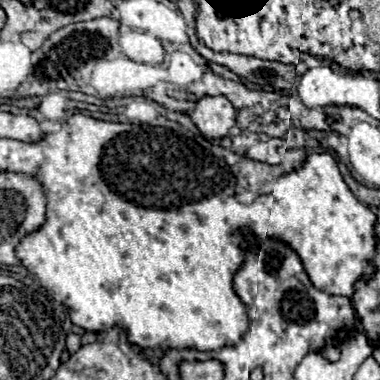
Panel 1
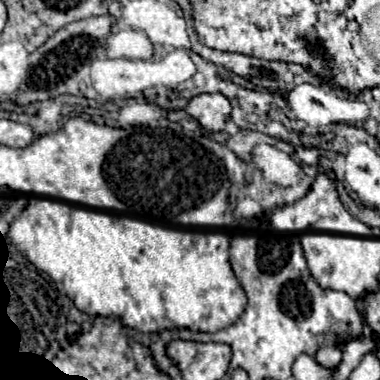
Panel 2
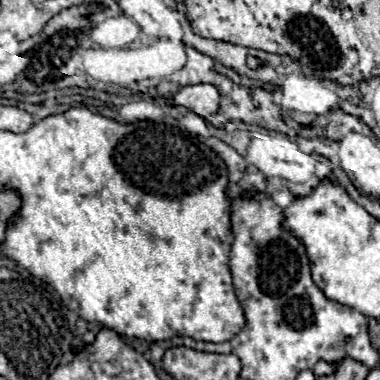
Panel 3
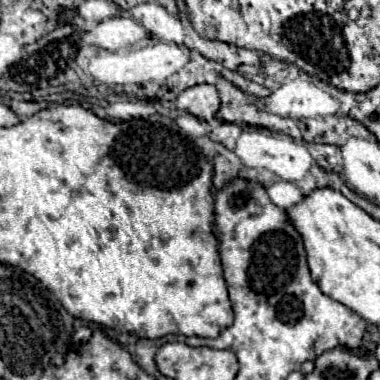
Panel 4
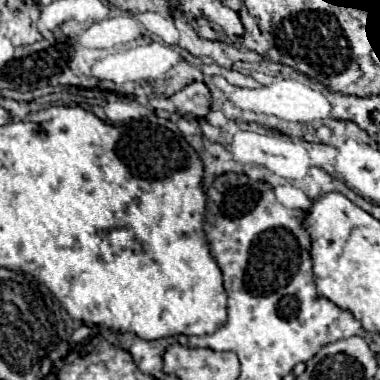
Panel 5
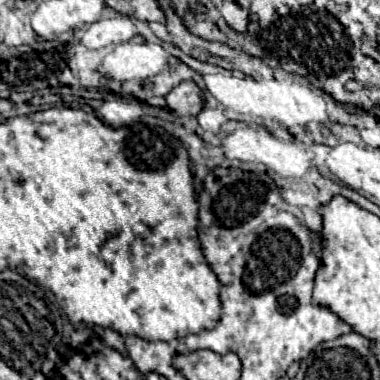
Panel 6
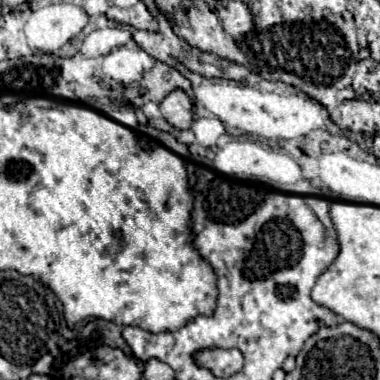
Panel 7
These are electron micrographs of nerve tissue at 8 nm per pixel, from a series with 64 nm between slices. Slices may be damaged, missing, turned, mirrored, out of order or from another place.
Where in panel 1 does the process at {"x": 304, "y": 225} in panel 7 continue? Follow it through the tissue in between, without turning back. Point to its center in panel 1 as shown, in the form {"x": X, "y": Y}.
{"x": 288, "y": 320}

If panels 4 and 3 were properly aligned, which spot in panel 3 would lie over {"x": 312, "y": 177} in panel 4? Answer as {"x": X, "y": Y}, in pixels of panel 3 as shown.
{"x": 318, "y": 180}

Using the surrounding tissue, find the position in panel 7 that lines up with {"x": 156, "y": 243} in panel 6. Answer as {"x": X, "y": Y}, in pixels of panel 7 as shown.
{"x": 158, "y": 233}

